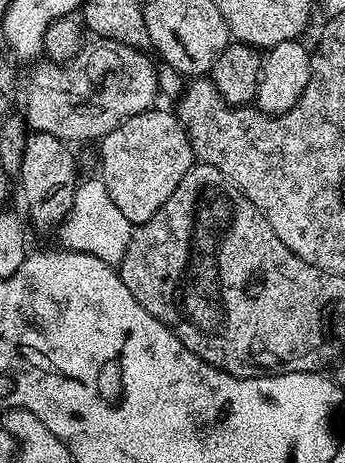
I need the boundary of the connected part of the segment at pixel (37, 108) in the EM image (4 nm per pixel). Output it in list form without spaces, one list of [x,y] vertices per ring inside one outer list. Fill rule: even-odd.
[[[92,39],[78,51],[78,55],[74,55],[74,59],[63,64],[47,59],[33,64],[29,68],[33,69],[24,81],[24,94],[20,97],[21,103],[24,104],[23,116],[26,118],[27,128],[38,133],[49,133],[67,143],[99,142],[100,138],[114,131],[114,127],[121,125],[127,117],[145,113],[157,104],[156,65],[153,58],[148,56],[145,50],[135,49],[126,43]]]

